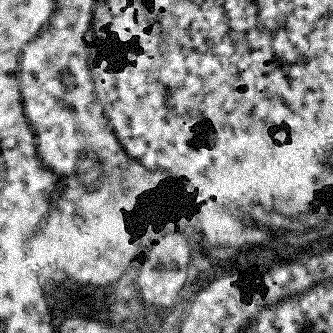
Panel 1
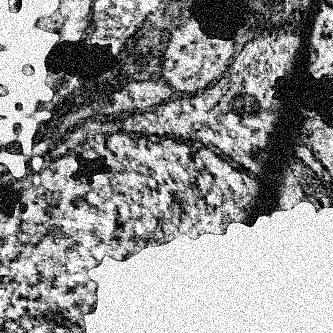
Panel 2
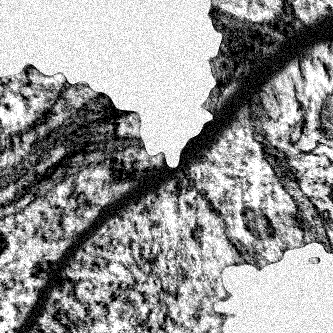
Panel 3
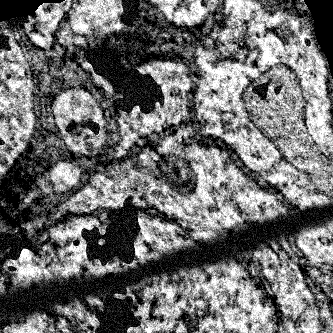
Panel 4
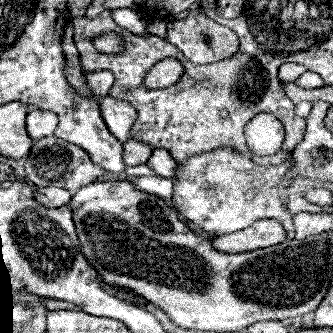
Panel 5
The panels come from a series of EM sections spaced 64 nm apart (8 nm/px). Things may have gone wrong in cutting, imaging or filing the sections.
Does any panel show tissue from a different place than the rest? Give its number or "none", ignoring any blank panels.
5

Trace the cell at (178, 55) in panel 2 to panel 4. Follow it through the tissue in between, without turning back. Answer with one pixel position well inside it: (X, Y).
(79, 117)

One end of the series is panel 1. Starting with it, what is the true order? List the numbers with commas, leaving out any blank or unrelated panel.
1, 4, 3, 2

